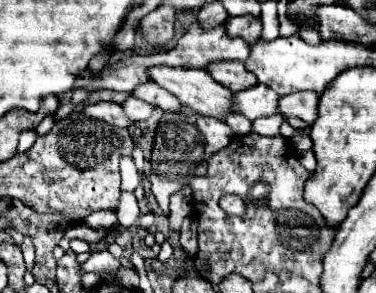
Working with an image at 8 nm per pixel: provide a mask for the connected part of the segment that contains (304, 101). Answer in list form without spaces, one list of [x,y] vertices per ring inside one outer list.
[[[291,93],[279,99],[279,109],[283,117],[299,117],[305,123],[317,119],[317,93]]]

